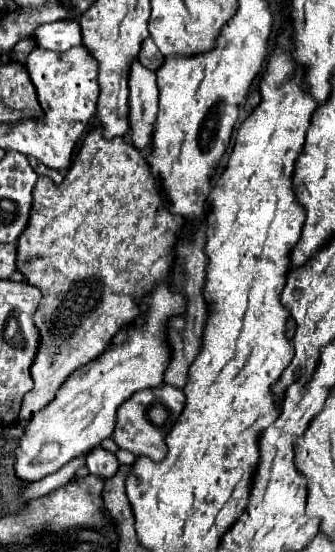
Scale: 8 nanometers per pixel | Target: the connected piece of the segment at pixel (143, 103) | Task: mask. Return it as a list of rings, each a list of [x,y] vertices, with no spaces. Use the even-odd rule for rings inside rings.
[[[136,63],[132,65],[130,71],[130,129],[132,145],[140,151],[144,151],[152,141],[156,113],[158,113],[156,73]]]

